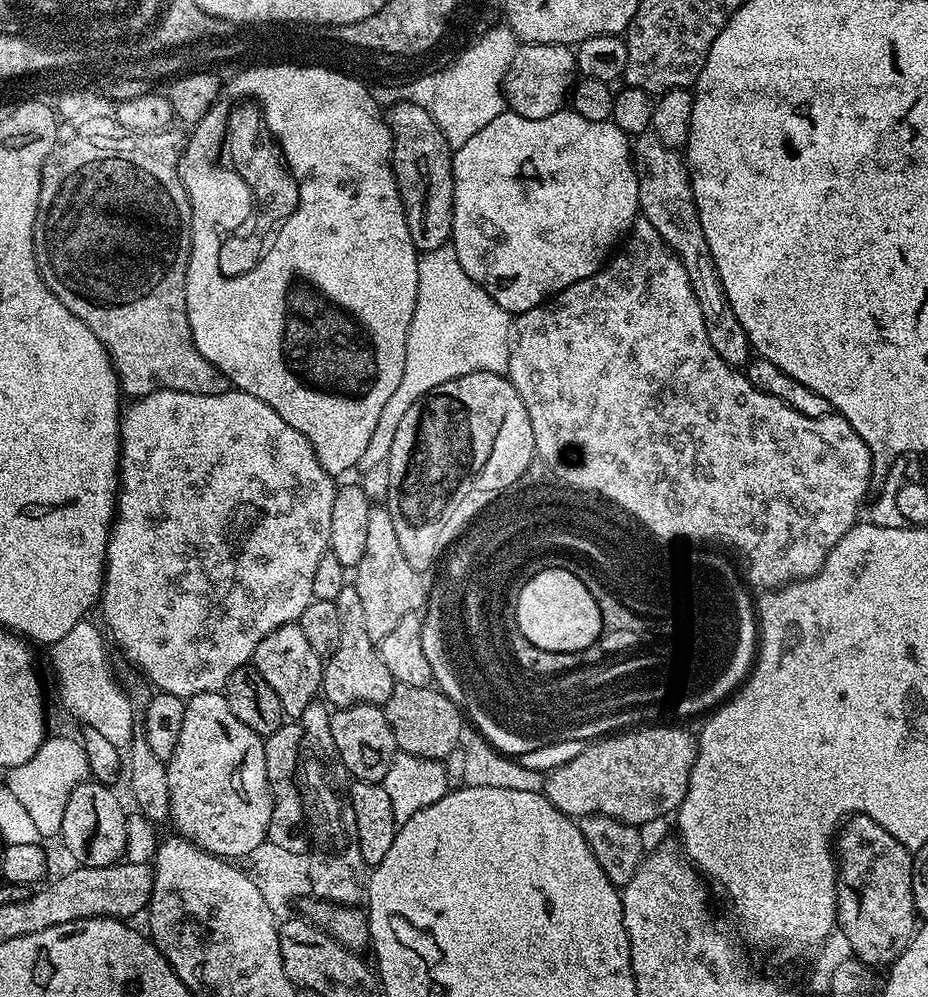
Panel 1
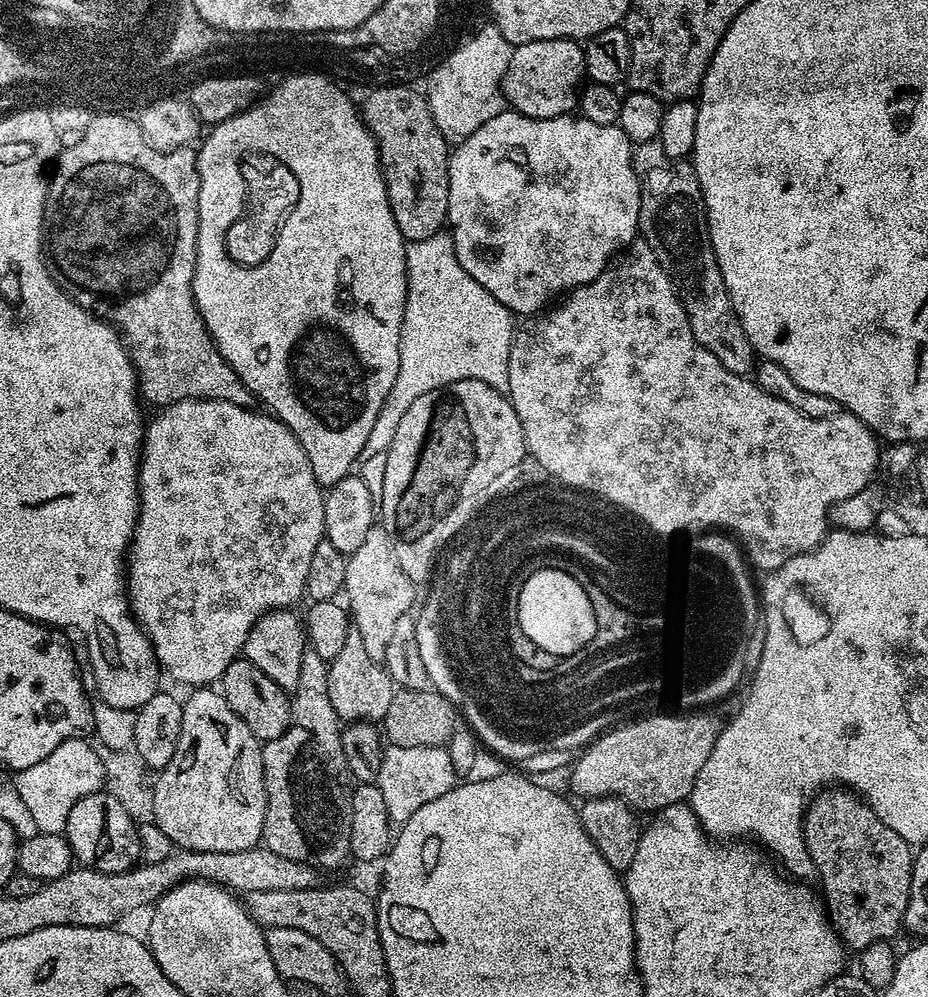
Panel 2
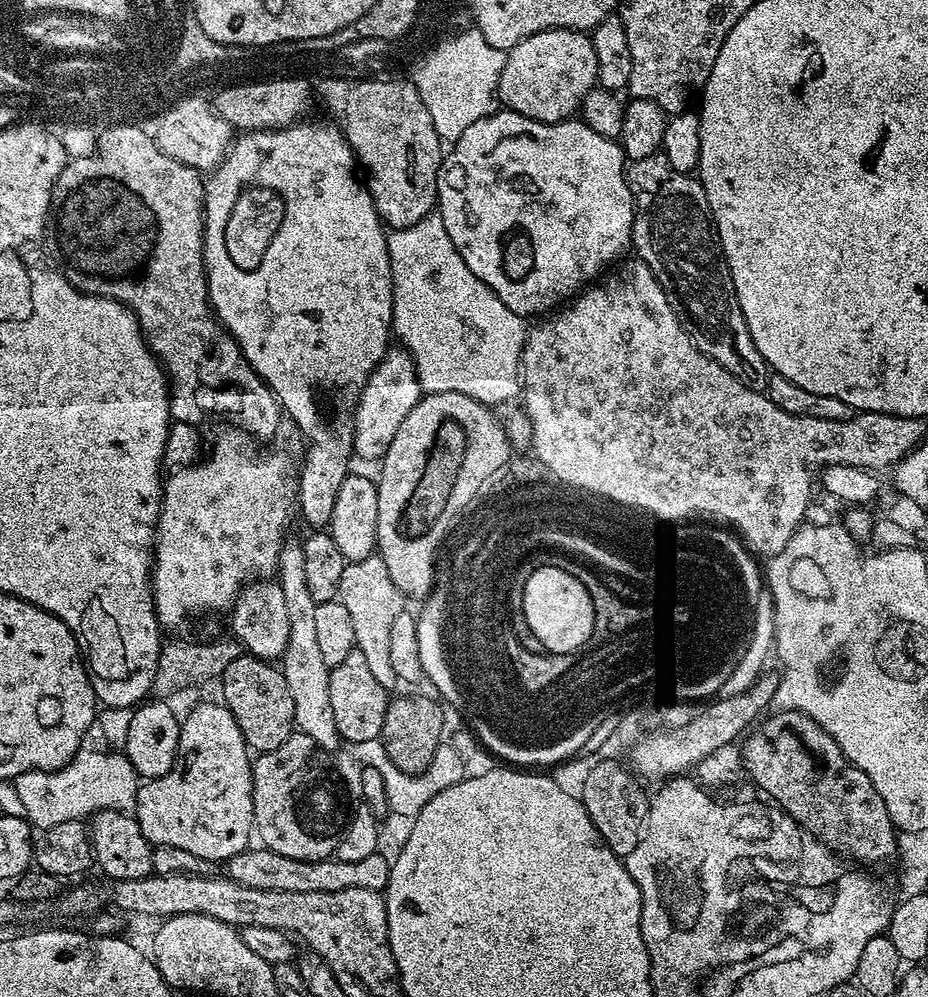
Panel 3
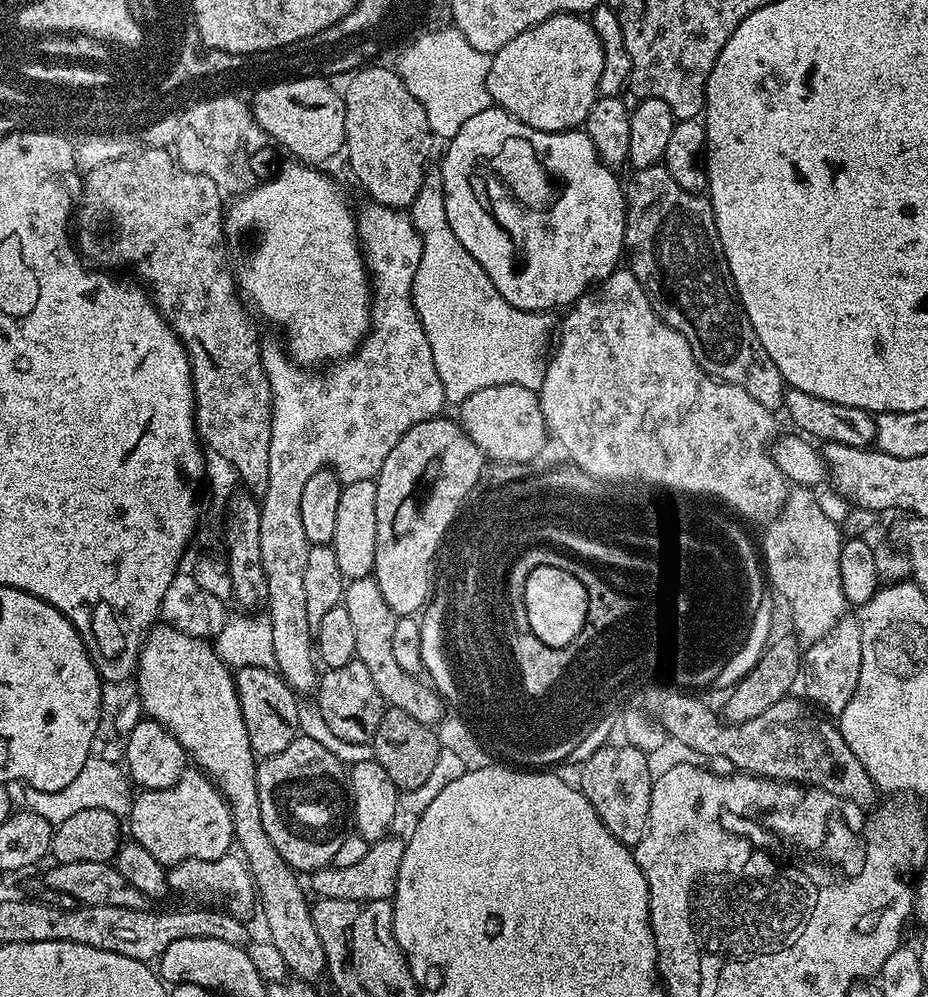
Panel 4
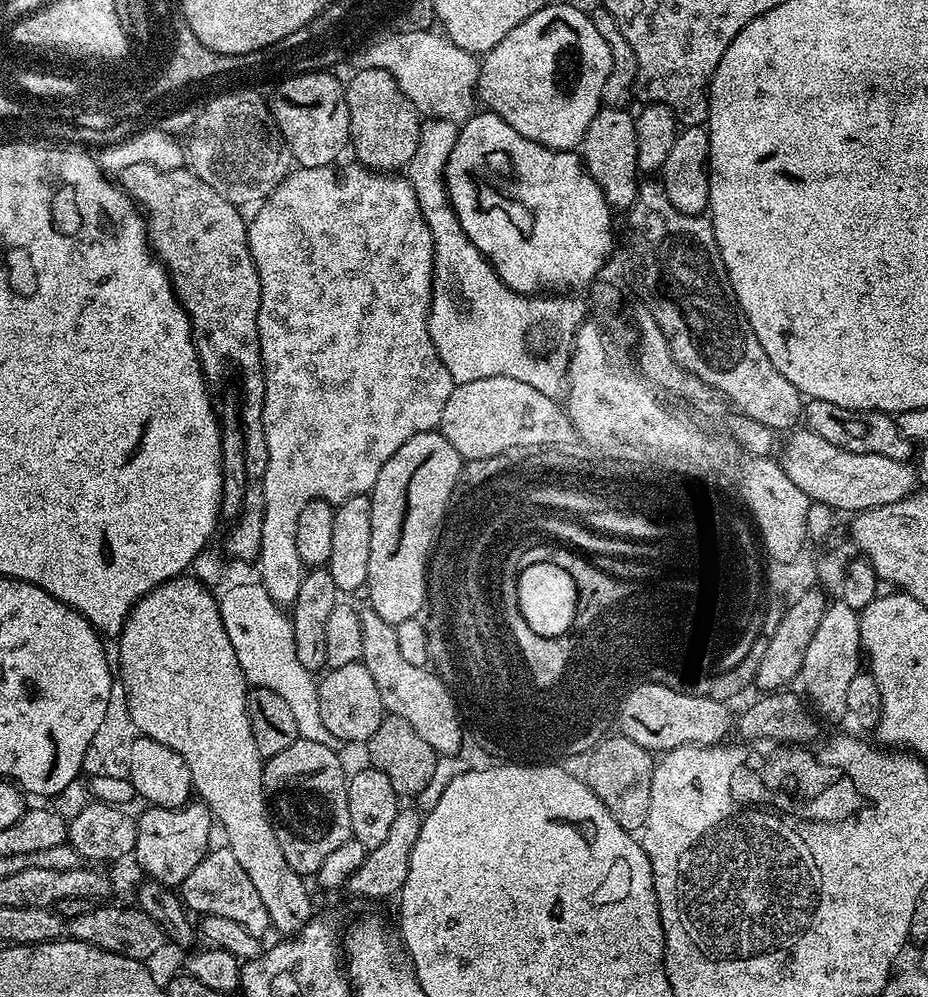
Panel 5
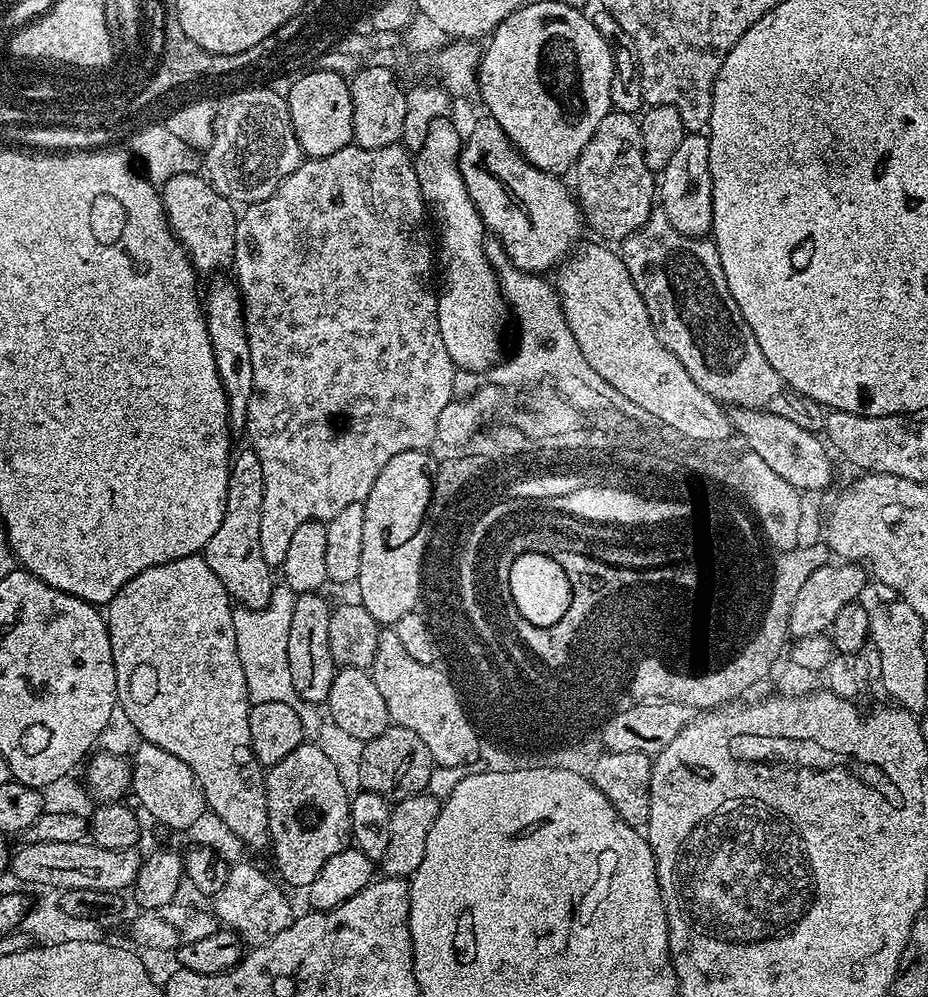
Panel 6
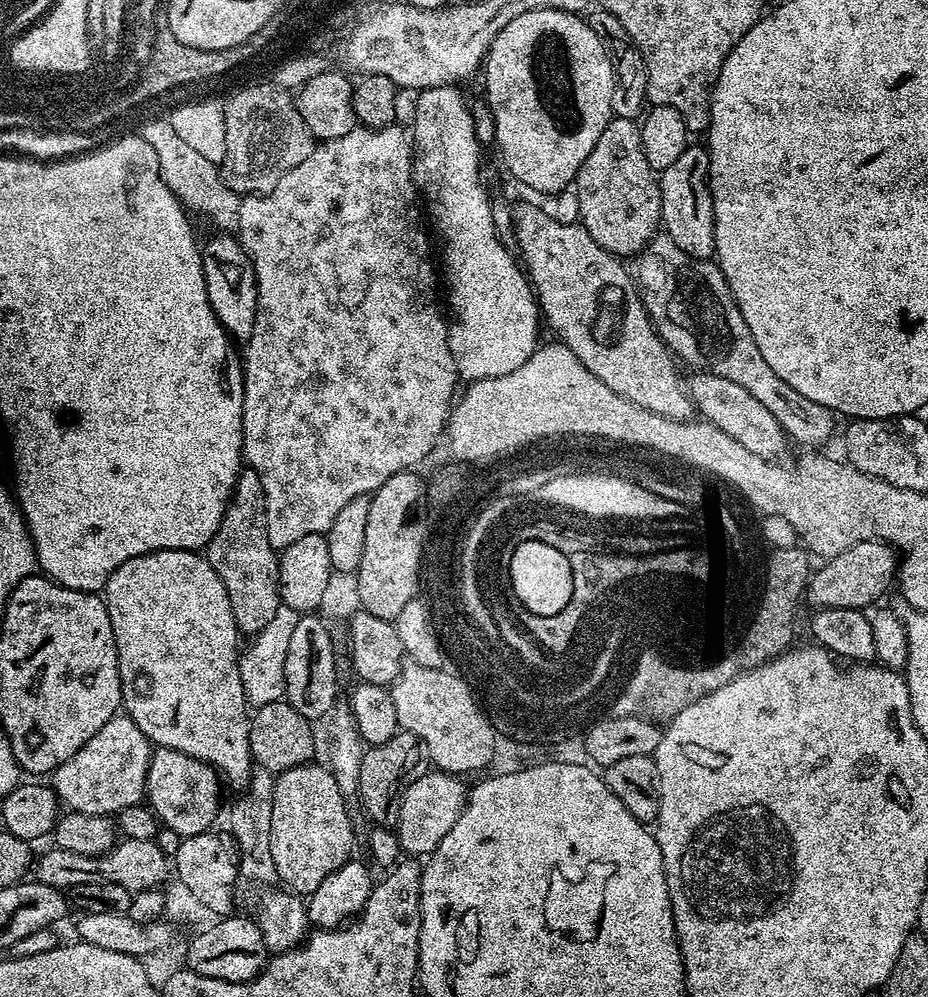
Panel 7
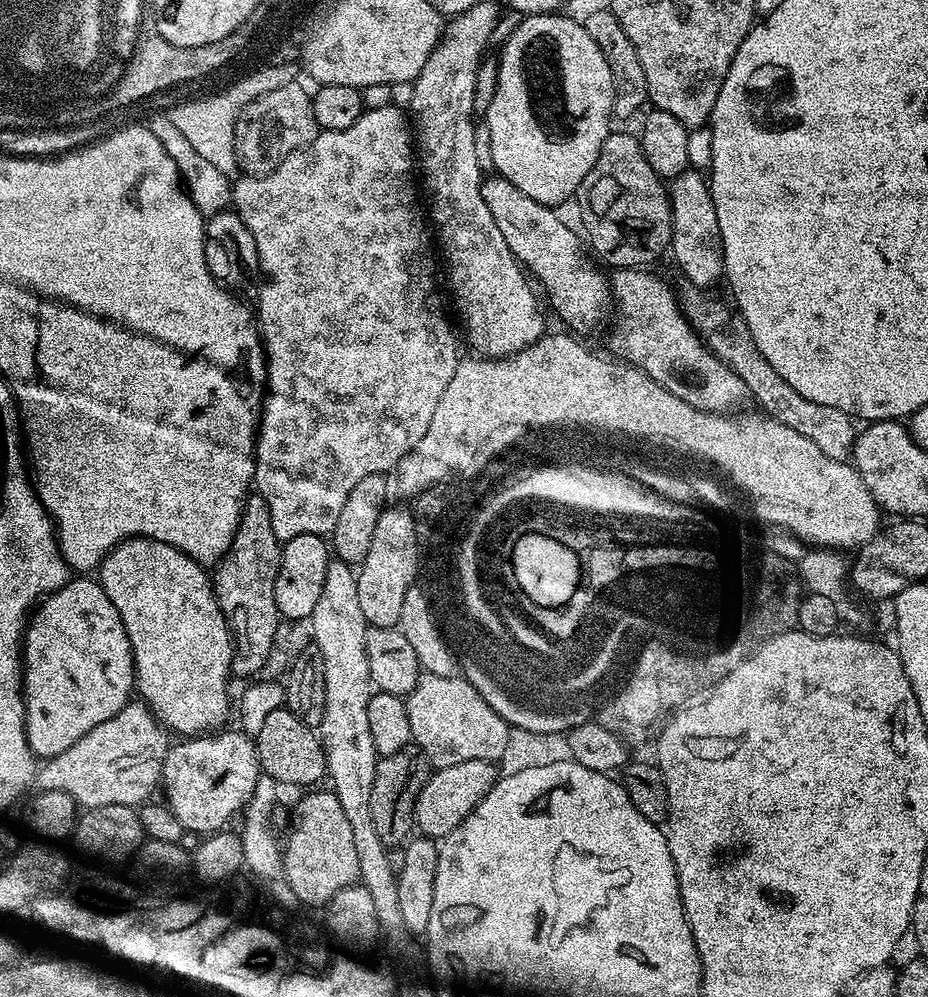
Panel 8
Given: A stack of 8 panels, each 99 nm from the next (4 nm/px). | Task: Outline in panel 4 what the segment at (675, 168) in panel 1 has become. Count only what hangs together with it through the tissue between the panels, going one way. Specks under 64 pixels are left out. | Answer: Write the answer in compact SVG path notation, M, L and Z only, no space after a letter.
M663 163L655 164L649 168L635 169L631 174L633 175L632 181L629 184L627 181L626 184L626 219L624 221L626 260L632 263L629 264L631 272L636 275L638 282L649 297L655 301L654 307L657 315L664 320L668 327L678 330L678 334L682 334L682 338L686 338L686 342L690 342L690 350L694 354L698 366L702 366L702 370L706 370L710 376L715 376L718 380L725 380L728 384L742 386L742 390L746 390L746 394L750 394L750 398L762 402L762 406L773 410L779 409L784 403L786 385L778 366L774 366L774 362L770 362L770 354L766 354L766 350L762 350L762 342L758 342L758 338L754 334L754 326L750 326L750 318L744 307L740 305L740 295L736 293L736 287L722 250L722 242L718 238L718 226L714 218L712 201L708 199L707 195L682 190L682 186L678 186L678 182L674 182L674 178L670 178L670 174L665 170Z

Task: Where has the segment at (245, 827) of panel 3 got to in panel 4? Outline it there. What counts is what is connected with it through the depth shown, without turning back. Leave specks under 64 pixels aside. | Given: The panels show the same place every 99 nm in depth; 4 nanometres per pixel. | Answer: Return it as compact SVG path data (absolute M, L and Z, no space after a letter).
M185 770L180 780L169 788L141 791L128 809L126 828L132 831L131 839L135 843L146 846L165 866L190 858L217 860L234 848L232 808L219 788L199 770Z

